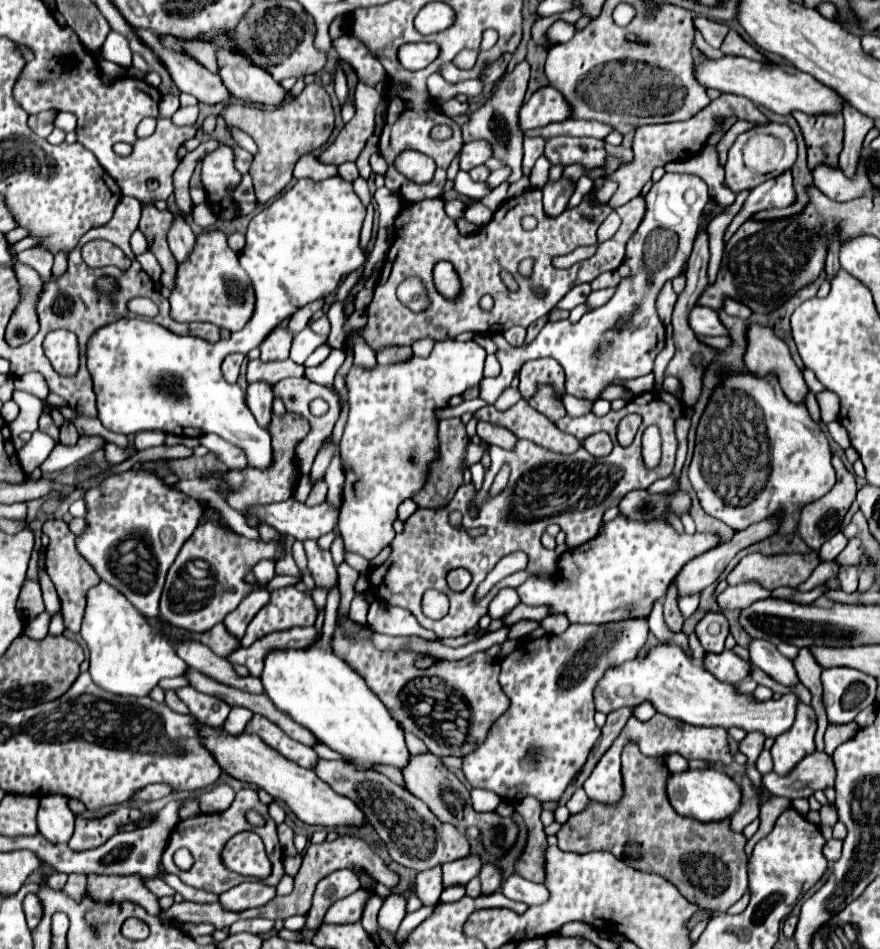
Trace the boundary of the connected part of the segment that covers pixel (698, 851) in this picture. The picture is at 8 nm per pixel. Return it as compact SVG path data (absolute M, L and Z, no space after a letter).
M628 742L628 746L624 746L622 750L622 776L626 788L624 798L618 804L610 804L610 806L592 802L584 812L572 814L556 834L558 848L566 852L580 852L580 854L594 852L594 850L608 850L636 870L666 878L676 888L680 888L680 894L688 902L700 908L726 912L734 902L738 902L748 888L748 858L744 854L744 844L746 844L744 834L734 834L728 828L728 820L702 824L696 822L694 818L684 818L676 814L676 810L672 810L668 802L668 794L664 794L666 766L640 754L636 742Z

